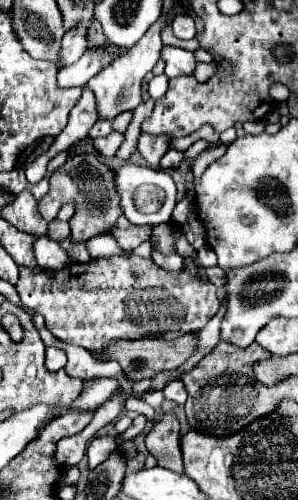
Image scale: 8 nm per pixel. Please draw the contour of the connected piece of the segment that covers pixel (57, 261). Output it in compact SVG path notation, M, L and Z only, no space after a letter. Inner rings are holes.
M45 235L37 237L37 241L33 243L33 253L35 253L35 261L39 267L63 269L69 263L69 257L65 255L65 251Z

